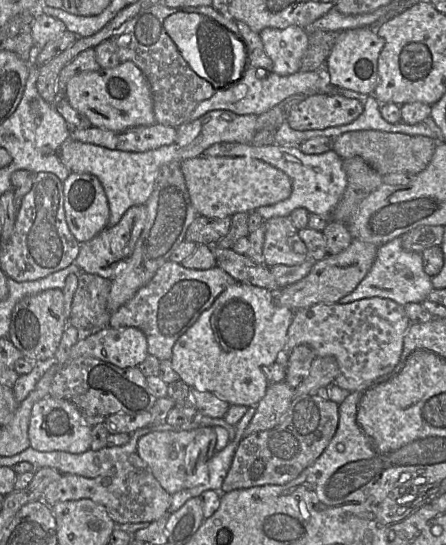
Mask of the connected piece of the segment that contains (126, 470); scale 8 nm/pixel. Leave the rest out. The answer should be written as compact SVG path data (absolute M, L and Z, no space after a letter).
M135 452L120 459L107 472L95 478L62 474L46 487L42 495L42 500L51 507L58 502L84 498L102 504L116 524L124 524L158 520L167 513L172 495L160 485L149 466Z

